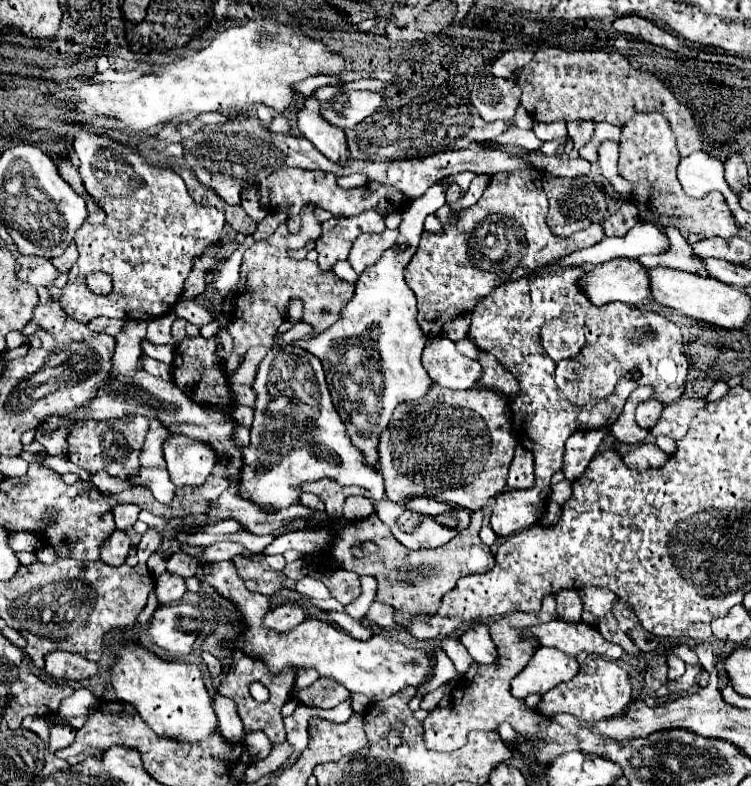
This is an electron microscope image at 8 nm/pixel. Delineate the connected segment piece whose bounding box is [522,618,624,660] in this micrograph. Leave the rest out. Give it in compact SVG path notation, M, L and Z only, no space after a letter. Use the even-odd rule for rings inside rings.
M560 618L524 628L524 638L536 638L542 646L554 646L570 656L578 652L588 652L590 656L608 656L608 660L618 660L622 656L622 648L604 640L596 626L588 626L584 622L570 624Z

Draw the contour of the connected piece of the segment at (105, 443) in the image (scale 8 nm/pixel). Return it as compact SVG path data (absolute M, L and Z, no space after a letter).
M132 414L116 420L90 420L82 424L78 422L68 434L66 456L68 460L72 460L76 466L84 468L90 474L106 470L112 476L128 478L140 466L138 456L140 456L140 448L144 444L146 432L148 432L148 418L140 414Z

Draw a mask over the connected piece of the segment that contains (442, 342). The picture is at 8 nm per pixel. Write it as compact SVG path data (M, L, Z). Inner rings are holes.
M444 336L434 340L428 362L426 362L426 348L424 348L422 366L426 368L428 376L436 384L444 384L456 390L472 388L482 376L482 366L478 362L468 360L464 354L460 354L456 350L456 344Z

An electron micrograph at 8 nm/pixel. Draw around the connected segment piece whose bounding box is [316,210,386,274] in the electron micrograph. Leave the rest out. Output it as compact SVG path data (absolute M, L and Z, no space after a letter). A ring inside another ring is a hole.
M374 210L362 212L360 216L338 220L330 218L322 224L322 236L316 242L318 266L322 274L330 272L338 260L346 260L352 242L364 233L382 233L385 230L384 218Z

